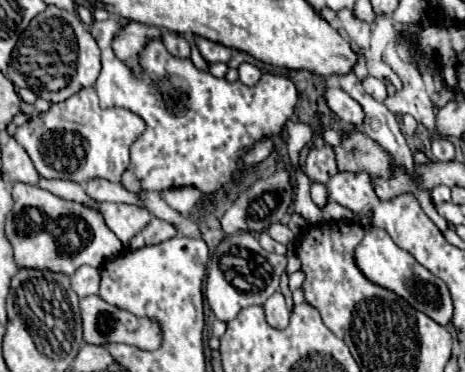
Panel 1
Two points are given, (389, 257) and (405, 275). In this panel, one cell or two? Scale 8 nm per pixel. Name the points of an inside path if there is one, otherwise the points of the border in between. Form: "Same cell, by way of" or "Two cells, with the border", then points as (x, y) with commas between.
Same cell, by way of (397, 266)

